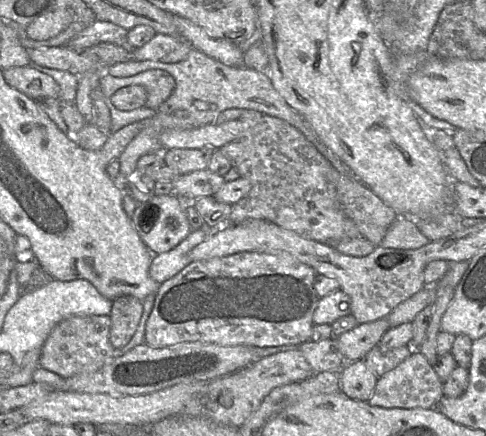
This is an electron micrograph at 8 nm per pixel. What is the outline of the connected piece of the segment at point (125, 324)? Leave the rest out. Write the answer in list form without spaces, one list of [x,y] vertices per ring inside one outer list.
[[[125,295],[113,300],[110,342],[115,349],[123,348],[132,339],[142,313],[143,301],[135,296]]]

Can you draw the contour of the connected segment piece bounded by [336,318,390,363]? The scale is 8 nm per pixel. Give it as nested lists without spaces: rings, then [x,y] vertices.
[[[382,318],[359,324],[354,329],[336,337],[338,348],[345,361],[349,363],[363,359],[370,350],[379,344],[389,328],[388,320]]]

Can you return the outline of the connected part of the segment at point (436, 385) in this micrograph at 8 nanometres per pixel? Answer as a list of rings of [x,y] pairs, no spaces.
[[[413,350],[396,368],[378,378],[373,394],[367,402],[371,406],[386,409],[430,409],[444,397],[442,384],[426,358],[418,350]]]

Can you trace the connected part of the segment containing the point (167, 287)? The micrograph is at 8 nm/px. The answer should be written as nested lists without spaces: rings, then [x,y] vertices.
[[[241,252],[191,262],[175,276],[160,284],[146,323],[145,344],[163,348],[200,341],[220,346],[246,345],[267,348],[299,346],[311,340],[313,314],[319,297],[314,289],[316,271],[289,253]]]

